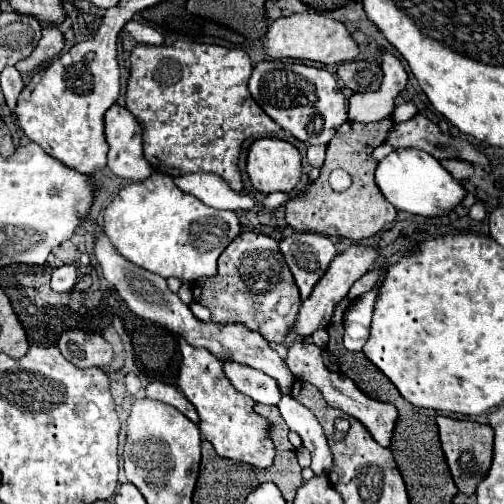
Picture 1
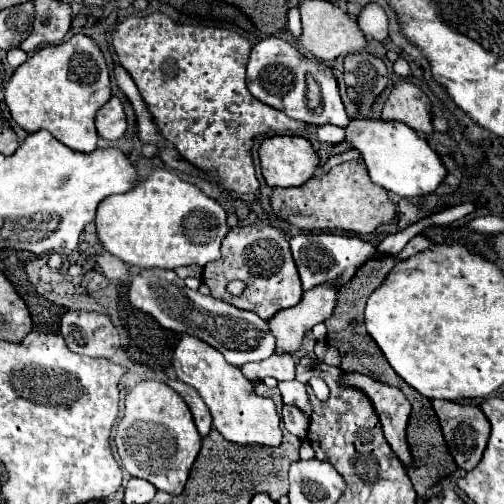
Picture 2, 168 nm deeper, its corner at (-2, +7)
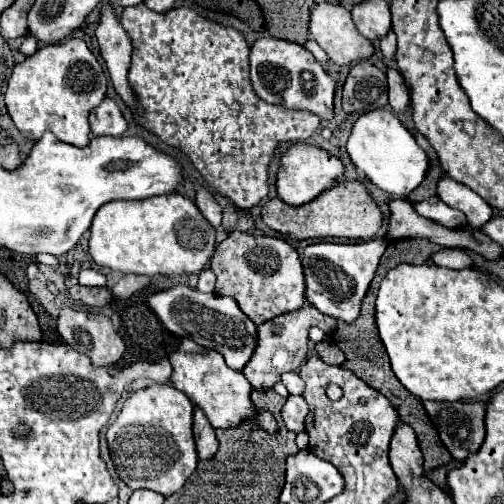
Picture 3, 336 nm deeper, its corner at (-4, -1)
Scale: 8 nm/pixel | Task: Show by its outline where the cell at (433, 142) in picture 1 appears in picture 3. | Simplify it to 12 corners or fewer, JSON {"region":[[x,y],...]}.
{"region":[[388,70],[390,106],[410,108],[410,90],[398,70]]}

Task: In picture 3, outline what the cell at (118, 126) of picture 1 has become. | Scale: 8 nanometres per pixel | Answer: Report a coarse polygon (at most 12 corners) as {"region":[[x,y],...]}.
{"region":[[106,98],[90,112],[94,136],[120,138],[128,128],[118,104]]}

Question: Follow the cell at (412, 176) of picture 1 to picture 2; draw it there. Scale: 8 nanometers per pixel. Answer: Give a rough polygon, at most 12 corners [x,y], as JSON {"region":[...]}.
{"region":[[358,118],[346,140],[374,184],[430,194],[446,168],[402,122]]}

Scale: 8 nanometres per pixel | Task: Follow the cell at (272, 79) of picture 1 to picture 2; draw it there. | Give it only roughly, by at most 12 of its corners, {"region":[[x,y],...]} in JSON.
{"region":[[268,36],[248,90],[312,126],[348,126],[332,70]]}

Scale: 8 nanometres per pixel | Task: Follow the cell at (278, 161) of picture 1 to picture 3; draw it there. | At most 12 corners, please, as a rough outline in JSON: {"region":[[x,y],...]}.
{"region":[[312,144],[280,158],[276,192],[300,206],[330,188],[344,166]]}

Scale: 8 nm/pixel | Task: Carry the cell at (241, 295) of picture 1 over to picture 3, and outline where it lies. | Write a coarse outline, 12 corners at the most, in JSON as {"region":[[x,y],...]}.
{"region":[[234,230],[210,270],[258,326],[304,306],[298,252]]}

